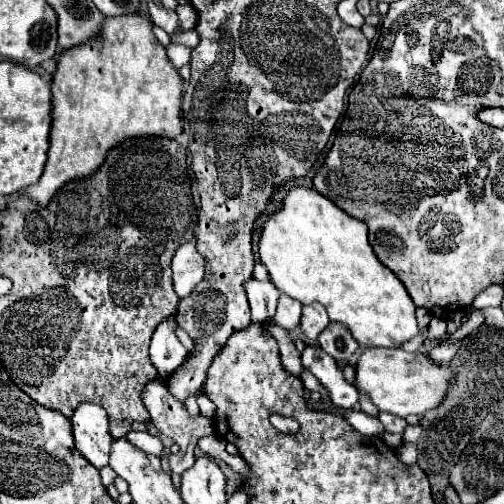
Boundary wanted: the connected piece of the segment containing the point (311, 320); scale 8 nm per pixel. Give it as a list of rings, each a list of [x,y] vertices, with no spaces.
[[[308,304],[302,308],[302,320],[300,320],[300,328],[306,334],[306,338],[316,340],[318,334],[330,324],[328,314],[324,310],[322,304]]]

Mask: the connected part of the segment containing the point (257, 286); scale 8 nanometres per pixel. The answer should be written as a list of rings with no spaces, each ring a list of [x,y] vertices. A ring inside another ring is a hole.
[[[250,280],[246,282],[246,294],[252,308],[252,322],[264,322],[274,316],[278,304],[278,290],[272,286],[272,282]]]

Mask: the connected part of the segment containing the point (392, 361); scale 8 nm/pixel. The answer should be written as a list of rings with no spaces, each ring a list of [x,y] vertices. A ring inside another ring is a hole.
[[[366,348],[356,362],[356,382],[354,384],[358,392],[366,394],[380,412],[390,412],[394,416],[406,418],[410,414],[426,414],[430,408],[436,408],[446,396],[454,374],[456,374],[454,368],[438,366],[424,354],[410,354],[410,352],[396,350],[396,348]]]

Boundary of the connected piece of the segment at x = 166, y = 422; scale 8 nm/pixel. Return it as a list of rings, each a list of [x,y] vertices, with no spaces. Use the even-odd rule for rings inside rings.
[[[156,378],[154,382],[146,384],[146,390],[142,392],[142,402],[146,404],[148,412],[150,412],[150,422],[160,430],[160,434],[172,438],[178,446],[180,446],[180,454],[174,454],[168,458],[170,462],[170,470],[174,472],[171,479],[174,482],[174,488],[180,488],[180,476],[176,474],[184,474],[192,464],[194,464],[194,458],[192,458],[192,450],[196,448],[196,442],[208,434],[214,434],[216,428],[212,426],[212,420],[210,418],[204,418],[204,416],[190,416],[186,406],[182,402],[178,402],[174,398],[174,394],[170,392],[170,388],[166,386],[166,380],[162,378]]]

